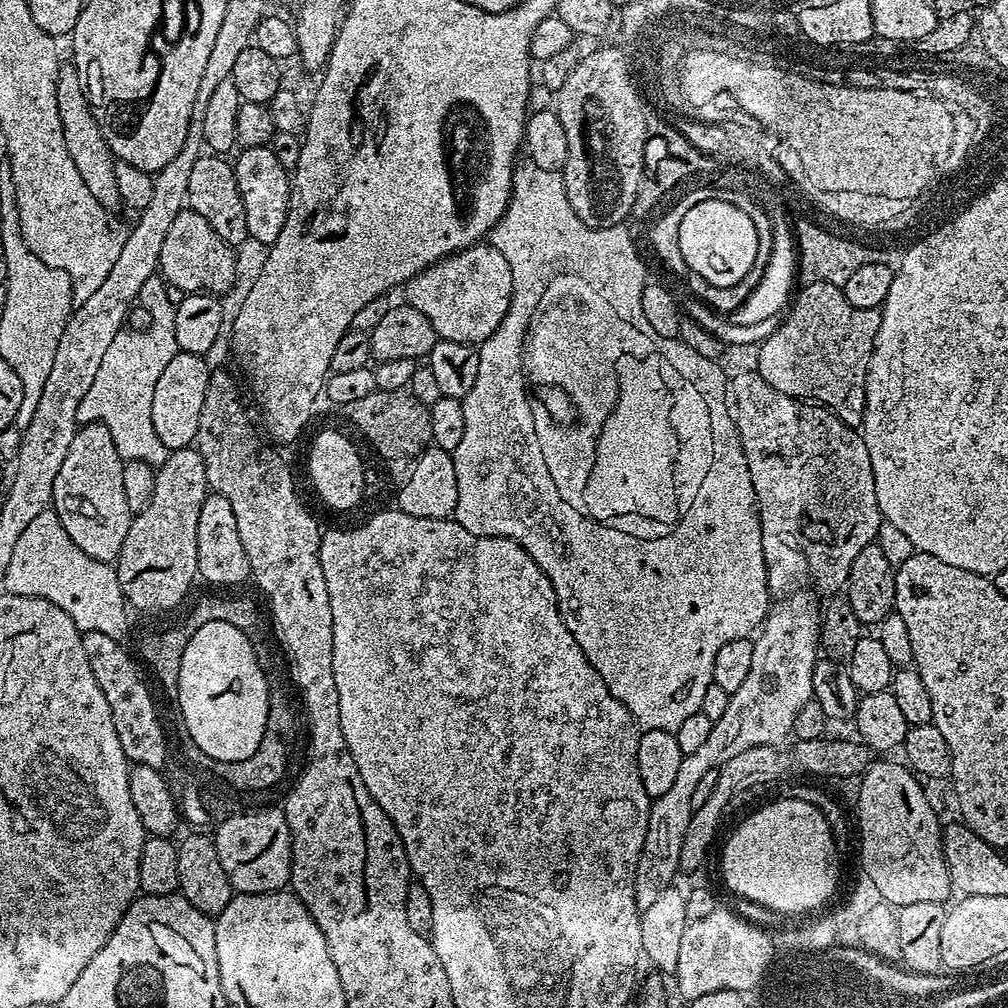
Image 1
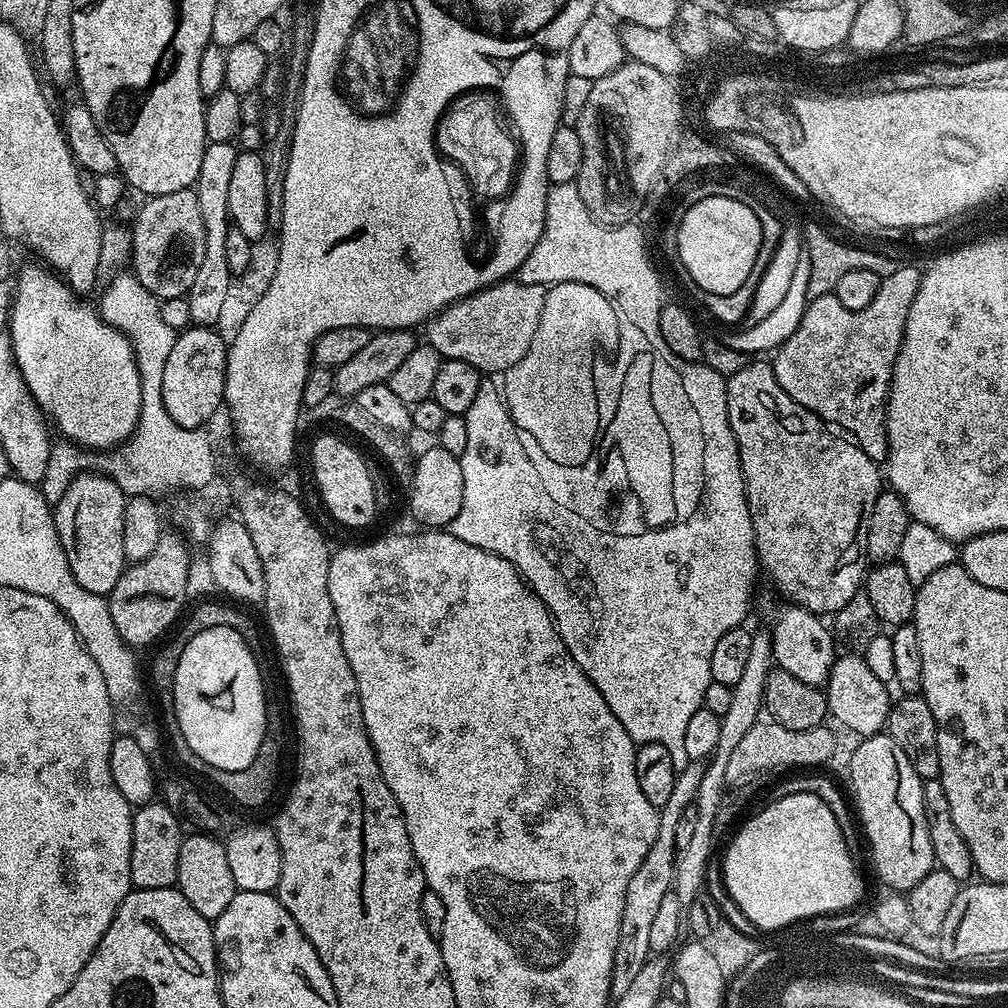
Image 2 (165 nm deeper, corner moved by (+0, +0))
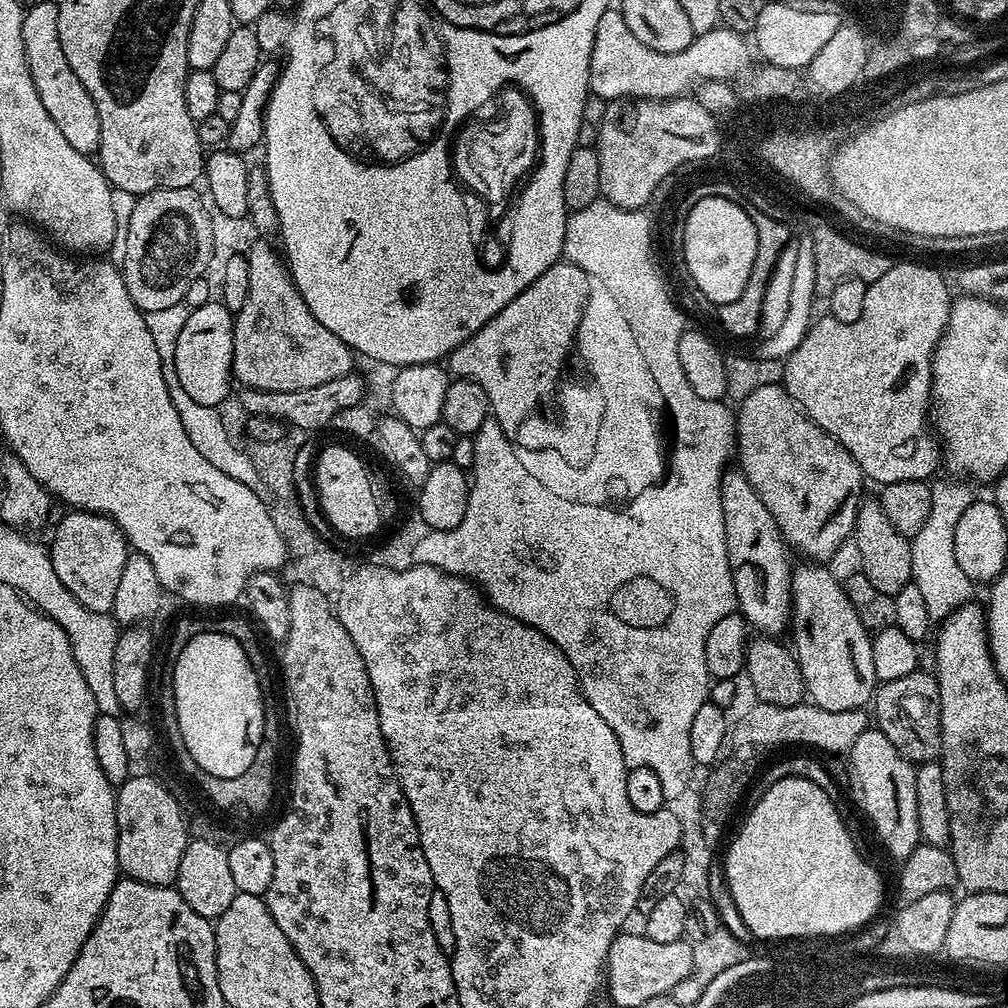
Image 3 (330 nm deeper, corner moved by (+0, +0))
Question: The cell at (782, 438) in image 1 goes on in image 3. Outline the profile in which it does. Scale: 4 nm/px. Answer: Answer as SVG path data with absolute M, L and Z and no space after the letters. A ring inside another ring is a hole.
M772 384L761 386L758 390L754 390L749 397L738 404L738 411L735 413L736 418L736 442L735 451L740 452L739 471L746 474L746 478L750 482L750 486L754 486L754 490L758 494L758 498L762 498L762 502L766 505L766 510L770 510L770 514L774 514L774 522L778 522L778 530L784 535L784 542L789 549L801 552L804 556L809 556L812 562L828 562L828 559L843 546L849 543L850 537L856 531L856 519L862 501L865 499L864 484L866 485L866 477L863 470L858 466L858 462L854 462L854 458L844 449L837 440L830 434L826 434L806 413L800 409L794 402L794 398L790 398L790 394L780 384Z

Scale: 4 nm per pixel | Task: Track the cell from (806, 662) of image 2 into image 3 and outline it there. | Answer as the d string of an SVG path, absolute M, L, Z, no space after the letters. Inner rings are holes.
M725 471L720 477L720 497L726 530L726 558L732 571L737 609L757 633L779 637L779 632L789 631L792 619L794 568L788 565L790 549L778 530L778 522L774 522L774 514L766 510L744 472Z

